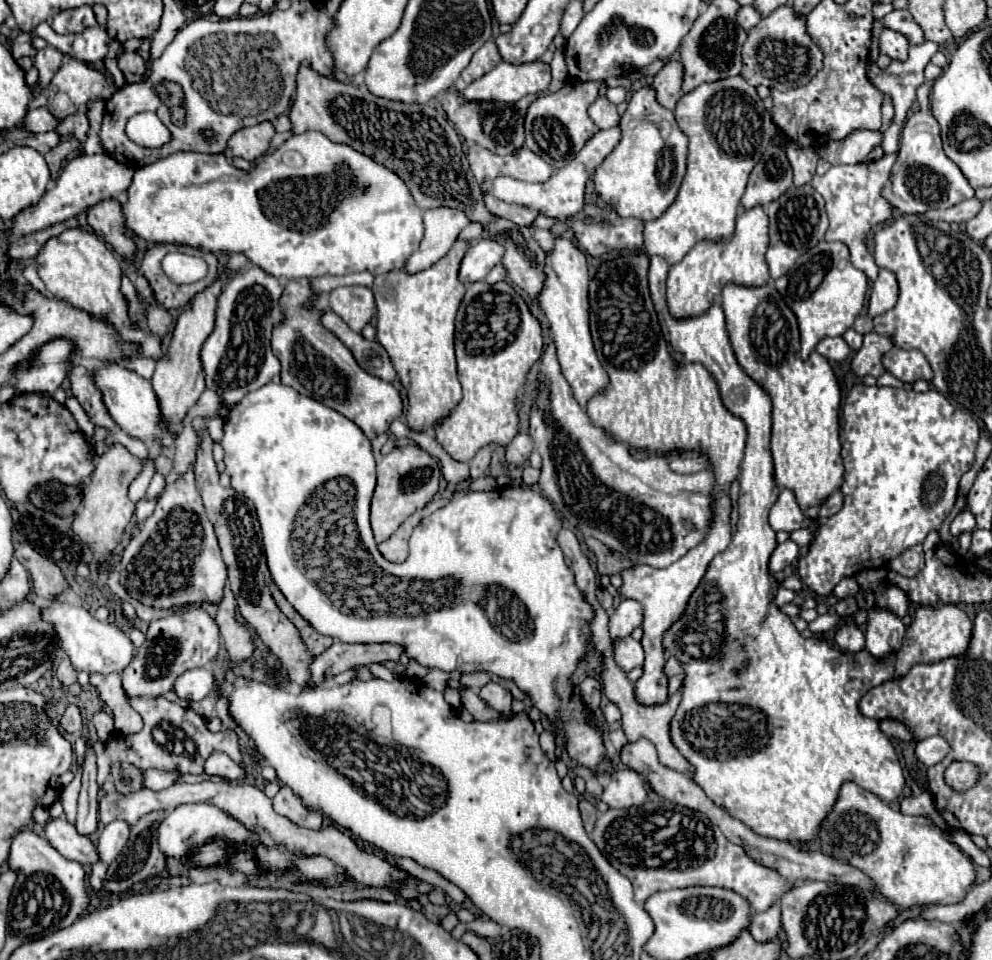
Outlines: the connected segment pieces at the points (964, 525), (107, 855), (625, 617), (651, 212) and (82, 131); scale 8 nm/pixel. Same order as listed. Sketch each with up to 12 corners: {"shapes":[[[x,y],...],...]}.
{"shapes":[[[970,510],[952,520],[950,534],[954,538],[976,530]],[[120,820],[104,826],[98,856],[108,866],[128,842],[130,826]],[[624,598],[612,612],[610,636],[624,638],[642,626],[642,606]],[[652,86],[632,92],[594,186],[622,218],[676,200],[688,138]],[[86,106],[64,118],[56,132],[84,142],[90,122]]]}

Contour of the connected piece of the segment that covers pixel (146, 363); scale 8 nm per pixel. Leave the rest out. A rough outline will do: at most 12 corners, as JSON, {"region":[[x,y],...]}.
{"region":[[148,356],[120,360],[122,366],[136,370],[146,380],[152,378],[154,362]]}

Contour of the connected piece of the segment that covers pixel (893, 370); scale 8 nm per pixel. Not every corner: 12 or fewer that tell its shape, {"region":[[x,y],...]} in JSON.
{"region":[[892,346],[882,366],[902,382],[932,382],[928,360],[920,350]]}

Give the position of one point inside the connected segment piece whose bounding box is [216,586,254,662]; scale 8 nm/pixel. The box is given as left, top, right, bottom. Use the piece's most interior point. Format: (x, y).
(238, 640)

